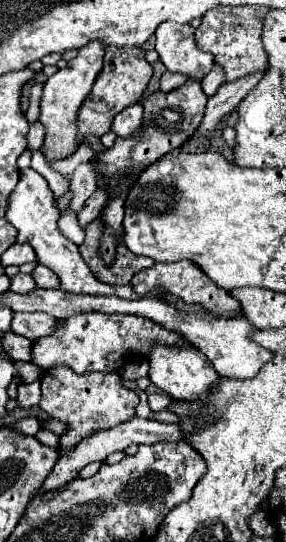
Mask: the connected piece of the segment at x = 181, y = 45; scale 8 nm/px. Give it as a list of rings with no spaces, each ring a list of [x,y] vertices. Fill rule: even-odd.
[[[162,23],[156,31],[156,51],[168,71],[182,73],[188,81],[202,81],[214,67],[212,55],[196,47],[192,25]]]

